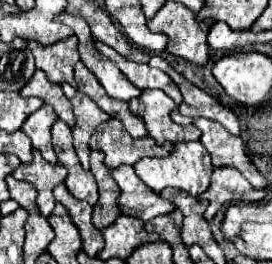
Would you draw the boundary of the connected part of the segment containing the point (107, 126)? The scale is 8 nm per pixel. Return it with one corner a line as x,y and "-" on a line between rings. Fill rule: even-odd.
109,118
91,136
91,150
105,154
107,168
119,168
123,164
137,164
145,156
165,158
173,152
173,146
157,146
153,138
131,138
117,118

